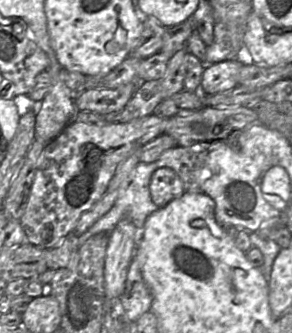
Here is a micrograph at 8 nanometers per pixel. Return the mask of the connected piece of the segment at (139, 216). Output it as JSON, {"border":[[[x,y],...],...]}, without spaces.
{"border":[[[156,161],[140,162],[130,175],[130,183],[122,191],[113,207],[95,222],[83,235],[76,236],[73,232],[66,237],[78,238],[78,246],[100,232],[112,232],[117,223],[127,217],[136,228],[143,231],[150,214],[158,210],[150,194],[150,181],[153,172],[158,168]]]}

